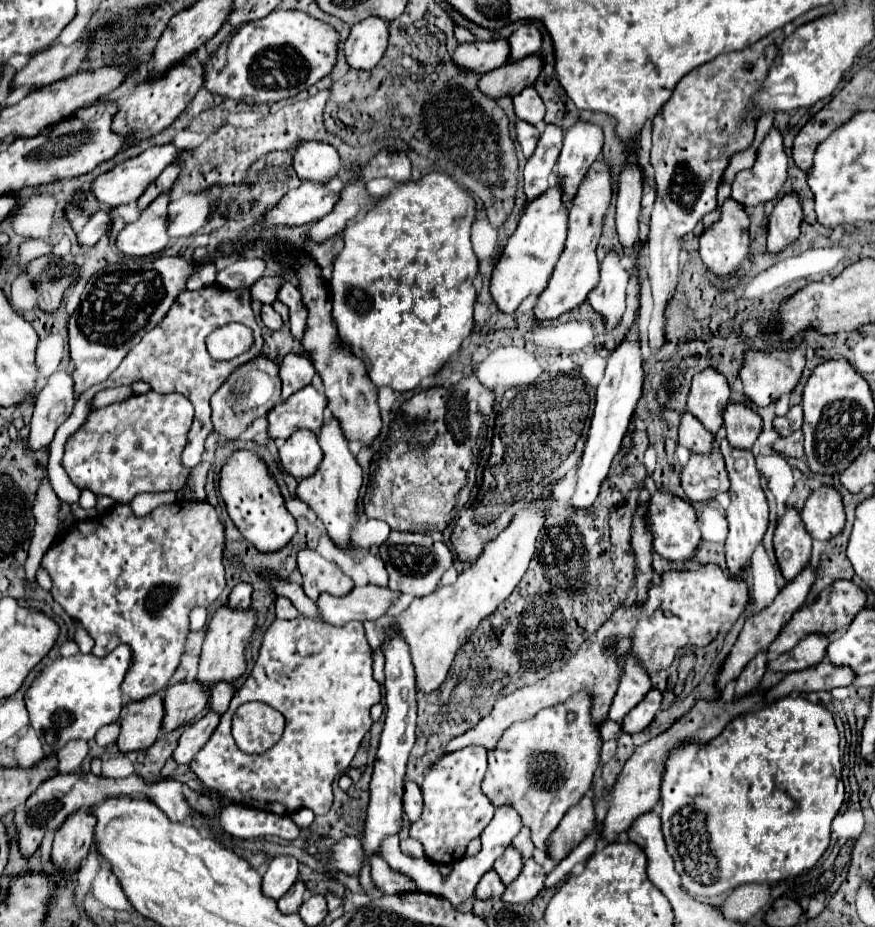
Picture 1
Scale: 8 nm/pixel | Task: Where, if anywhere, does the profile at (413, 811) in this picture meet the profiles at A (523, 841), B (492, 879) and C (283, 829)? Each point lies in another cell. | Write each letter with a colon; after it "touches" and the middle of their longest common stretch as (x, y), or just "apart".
A: apart
B: apart
C: apart

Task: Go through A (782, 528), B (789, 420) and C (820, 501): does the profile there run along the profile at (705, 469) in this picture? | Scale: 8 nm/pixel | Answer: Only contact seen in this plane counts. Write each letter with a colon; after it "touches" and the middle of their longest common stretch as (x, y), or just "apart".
A: apart
B: apart
C: apart

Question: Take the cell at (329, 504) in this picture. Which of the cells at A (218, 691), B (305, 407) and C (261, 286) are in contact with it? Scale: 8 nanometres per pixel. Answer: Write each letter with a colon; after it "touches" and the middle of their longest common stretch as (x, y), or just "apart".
A: apart
B: touches (322, 425)
C: apart

